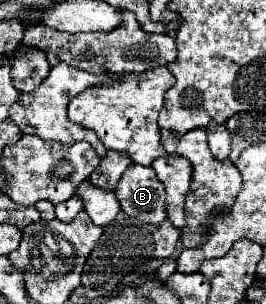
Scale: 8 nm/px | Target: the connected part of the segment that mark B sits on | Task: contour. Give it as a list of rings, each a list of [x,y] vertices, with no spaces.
[[[131,163],[115,187],[121,209],[145,223],[161,223],[165,213],[165,187],[151,167]]]

